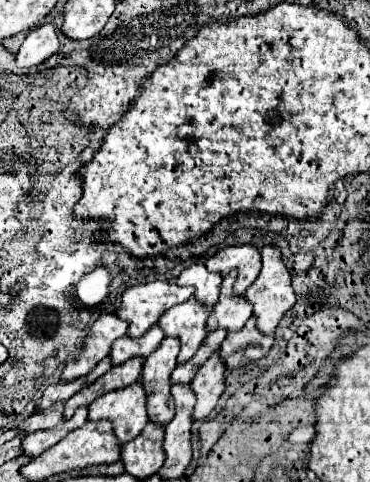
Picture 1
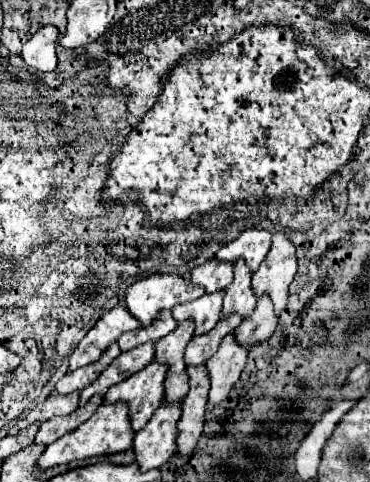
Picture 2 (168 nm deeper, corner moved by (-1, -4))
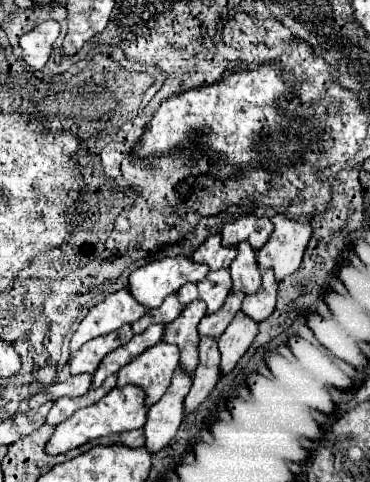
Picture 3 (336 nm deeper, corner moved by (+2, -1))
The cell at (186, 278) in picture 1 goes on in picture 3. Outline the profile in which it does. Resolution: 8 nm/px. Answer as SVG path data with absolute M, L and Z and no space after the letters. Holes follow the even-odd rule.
M209 236L193 254L193 262L195 264L207 264L211 272L221 270L221 268L229 268L229 264L235 260L237 256L237 248L225 248L221 244L221 236Z

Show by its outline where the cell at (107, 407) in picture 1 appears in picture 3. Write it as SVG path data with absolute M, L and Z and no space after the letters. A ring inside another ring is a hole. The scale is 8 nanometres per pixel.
M157 342L143 352L137 360L131 360L117 374L117 386L139 386L145 392L145 408L153 406L167 390L171 376L179 364L177 346Z

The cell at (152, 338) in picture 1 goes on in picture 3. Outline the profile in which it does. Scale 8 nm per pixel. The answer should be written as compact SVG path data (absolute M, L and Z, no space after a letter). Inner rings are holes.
M173 294L173 296L167 296L159 308L153 308L153 312L147 310L145 316L141 316L141 318L131 326L131 328L133 328L133 334L145 332L147 326L151 326L151 324L169 324L169 322L173 322L173 320L181 314L181 310L183 310L183 306L179 304L177 296L175 296L175 294Z

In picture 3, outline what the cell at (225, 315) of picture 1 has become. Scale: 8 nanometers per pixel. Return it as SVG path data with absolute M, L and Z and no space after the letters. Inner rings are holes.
M239 244L237 246L237 258L233 260L233 264L229 266L231 272L231 292L245 292L247 296L255 294L261 286L261 272L257 268L257 258L253 248L249 248L249 244Z

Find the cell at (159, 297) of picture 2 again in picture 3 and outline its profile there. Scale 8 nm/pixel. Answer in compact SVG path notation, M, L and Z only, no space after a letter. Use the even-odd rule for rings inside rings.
M185 256L155 260L131 272L129 292L147 310L157 308L165 296L175 294L187 282L201 282L207 272L205 264L193 264Z

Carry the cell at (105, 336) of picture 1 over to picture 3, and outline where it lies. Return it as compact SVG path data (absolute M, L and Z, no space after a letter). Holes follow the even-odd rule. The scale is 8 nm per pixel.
M125 288L107 296L103 302L93 306L79 324L77 332L71 338L71 354L75 354L85 342L93 338L105 336L125 324L133 324L145 314L145 310L147 308L141 308L141 304L137 304L133 296L125 292Z

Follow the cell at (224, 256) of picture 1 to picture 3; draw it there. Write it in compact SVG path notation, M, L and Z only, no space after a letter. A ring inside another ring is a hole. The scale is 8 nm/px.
M243 216L223 226L221 236L223 244L237 246L239 242L249 242L253 250L259 250L265 246L273 232L273 224L269 218L255 218L255 216Z

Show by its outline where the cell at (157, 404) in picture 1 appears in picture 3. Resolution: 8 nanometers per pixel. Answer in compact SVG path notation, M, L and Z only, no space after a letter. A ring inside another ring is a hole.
M197 300L193 304L187 304L179 314L179 318L173 320L173 324L165 326L165 332L163 332L163 342L175 344L179 348L179 354L181 354L179 366L189 376L193 376L197 368L197 344L199 344L197 324L203 316L205 316L205 304Z

